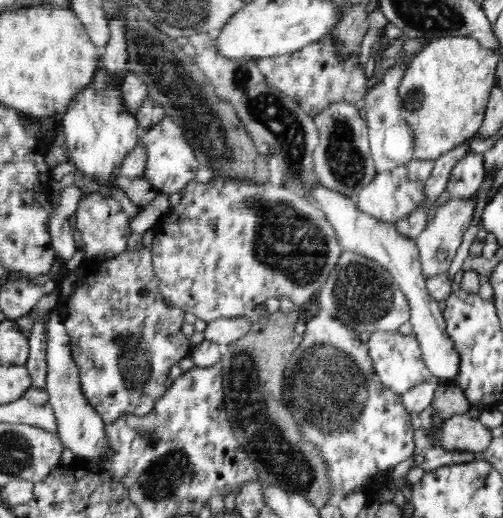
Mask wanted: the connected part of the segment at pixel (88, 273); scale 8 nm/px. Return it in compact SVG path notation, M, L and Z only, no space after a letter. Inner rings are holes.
M146 243L141 248L125 250L107 262L103 260L101 264L79 268L67 278L61 276L59 280L57 310L68 330L81 390L105 424L116 421L124 414L145 416L151 413L153 405L171 386L172 380L167 379L169 369L178 364L183 356L188 356L187 352L193 346L190 338L181 332L185 311L177 307L165 308L163 304L164 298L157 288L152 262L151 249ZM142 290L146 293L144 297L140 295Z

